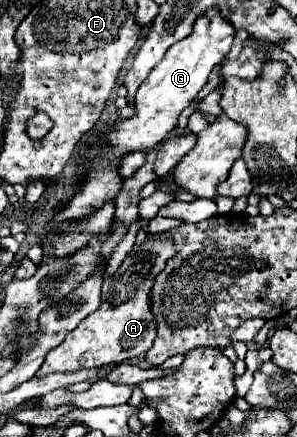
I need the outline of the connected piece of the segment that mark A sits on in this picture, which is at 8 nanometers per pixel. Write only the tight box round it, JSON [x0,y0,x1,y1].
[36,234,174,378]

